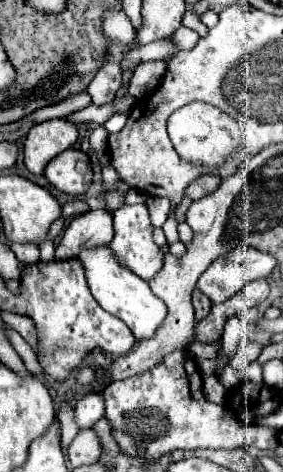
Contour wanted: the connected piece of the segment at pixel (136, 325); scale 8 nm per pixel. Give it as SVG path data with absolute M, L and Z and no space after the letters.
M98 247L98 249L82 249L82 253L78 255L78 259L84 263L86 269L86 277L88 277L88 285L90 291L94 295L94 299L114 317L122 319L130 331L134 333L134 337L138 341L144 339L152 339L158 331L158 327L164 323L166 319L166 305L162 299L158 299L150 285L146 281L142 281L140 277L134 277L134 273L130 273L128 269L122 269L120 265L116 265L118 261L114 259L114 255L110 253L108 247Z

